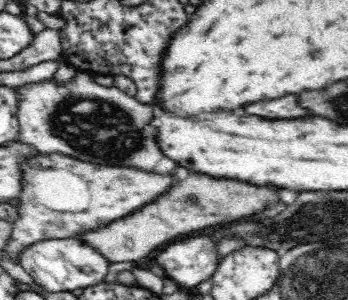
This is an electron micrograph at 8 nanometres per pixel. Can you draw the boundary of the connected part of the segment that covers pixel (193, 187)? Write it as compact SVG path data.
M190 173L184 181L178 181L168 193L160 195L144 209L138 209L132 215L109 222L108 227L102 227L98 231L84 233L80 239L104 254L110 262L135 263L148 257L152 251L158 251L158 247L162 247L164 243L170 243L180 235L230 223L258 211L266 211L266 207L270 209L272 203L280 199L282 199L280 189L260 187L260 185L242 183L242 181L216 179L202 173Z

